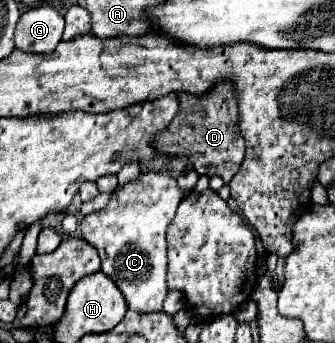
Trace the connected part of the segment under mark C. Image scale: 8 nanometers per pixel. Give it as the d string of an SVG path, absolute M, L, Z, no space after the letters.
M141 166L135 182L117 190L109 204L83 218L81 234L101 256L101 272L113 278L127 300L129 310L159 312L167 296L167 226L171 224L185 192L167 172L153 172Z

